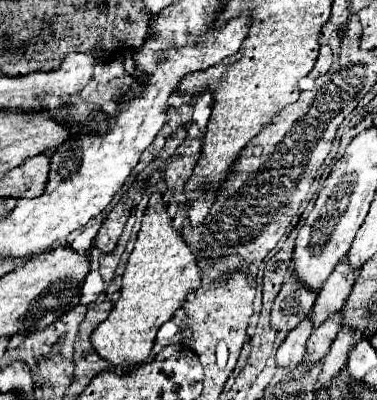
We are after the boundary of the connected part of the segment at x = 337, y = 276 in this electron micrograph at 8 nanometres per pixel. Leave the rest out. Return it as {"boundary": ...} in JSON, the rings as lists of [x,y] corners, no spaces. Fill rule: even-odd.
{"boundary":[[[343,258],[337,264],[337,270],[333,270],[333,274],[325,280],[325,286],[317,294],[317,300],[315,300],[311,316],[309,316],[309,320],[313,322],[315,328],[341,310],[355,280],[357,280],[357,270],[353,270]]]}

